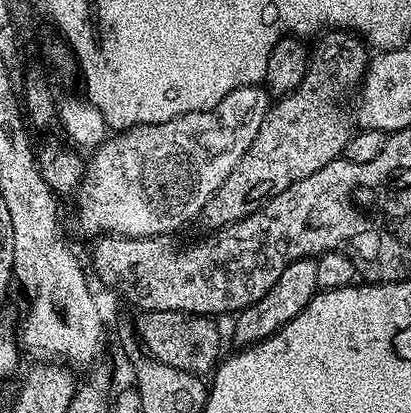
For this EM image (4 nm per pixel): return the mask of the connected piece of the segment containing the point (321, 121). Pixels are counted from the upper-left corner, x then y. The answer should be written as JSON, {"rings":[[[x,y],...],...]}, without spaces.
{"rings":[[[330,30],[317,42],[309,52],[309,65],[303,74],[303,82],[299,82],[299,86],[291,94],[280,97],[265,113],[259,126],[259,134],[255,134],[255,142],[247,146],[247,154],[239,158],[239,166],[235,166],[235,170],[227,174],[227,182],[223,182],[223,186],[219,186],[215,194],[211,194],[211,202],[203,206],[199,220],[200,223],[205,223],[209,230],[220,230],[228,224],[238,224],[240,220],[246,220],[264,204],[271,202],[271,198],[283,194],[287,186],[303,182],[303,178],[315,174],[315,170],[323,170],[323,166],[327,166],[344,153],[347,142],[355,131],[355,101],[361,91],[365,67],[369,65],[371,52],[356,32]]]}

